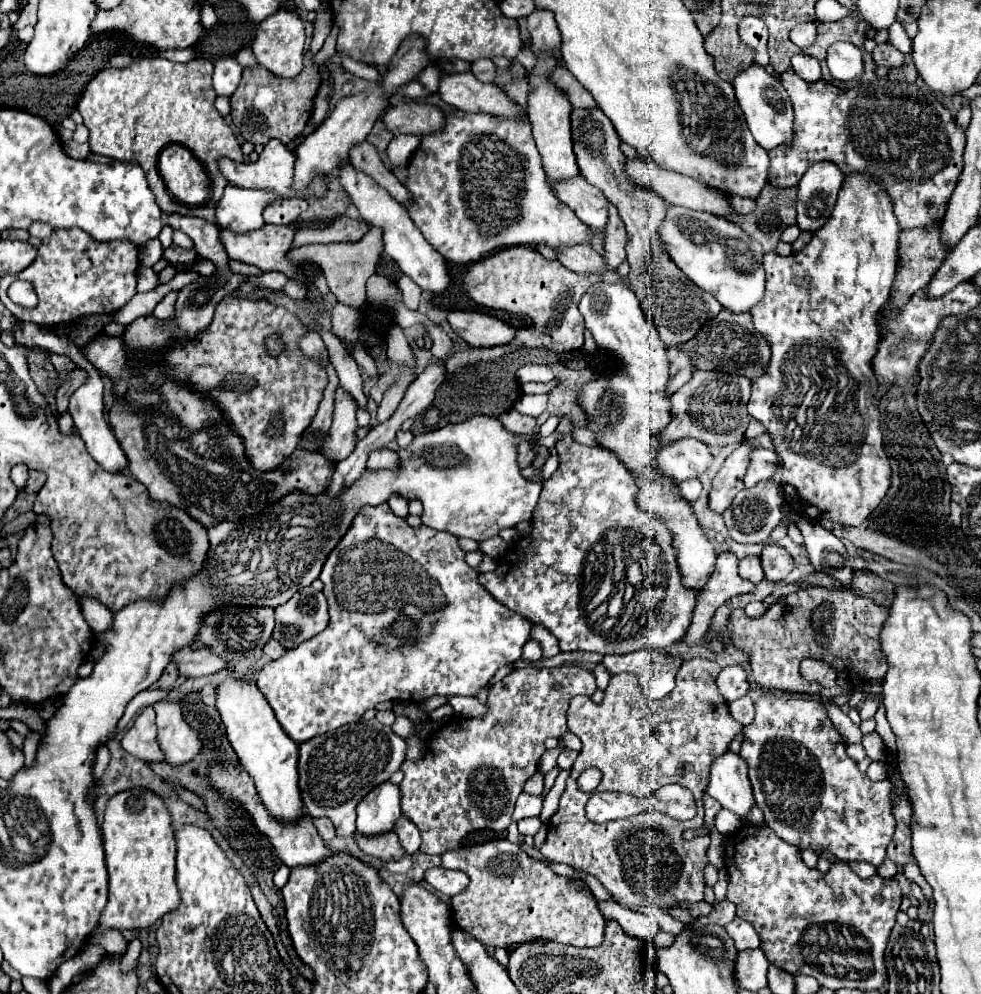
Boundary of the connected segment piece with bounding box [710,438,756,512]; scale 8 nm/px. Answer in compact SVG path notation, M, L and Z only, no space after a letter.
M746 438L724 462L716 478L712 480L710 490L710 508L716 512L724 512L732 498L744 488L742 478L746 474L746 468L750 464L750 454L756 450L756 446Z

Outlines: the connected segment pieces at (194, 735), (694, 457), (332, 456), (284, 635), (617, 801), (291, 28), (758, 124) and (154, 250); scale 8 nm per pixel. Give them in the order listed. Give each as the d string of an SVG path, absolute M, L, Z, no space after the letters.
M156 702L156 726L158 744L164 752L164 762L170 766L182 766L190 762L202 748L198 732L192 730L184 718L178 702Z
M682 438L670 442L658 450L658 464L678 484L690 478L698 478L712 466L714 456L710 448L694 438Z
M338 388L334 404L334 422L328 430L328 442L322 448L322 454L332 462L346 458L358 444L356 430L356 406L348 398L348 394L342 388Z
M310 586L298 590L286 604L280 604L274 608L276 616L276 628L273 630L273 638L276 638L284 648L296 648L302 642L314 638L328 626L328 608L326 608L326 598L322 592L312 590Z
M602 792L602 794L592 794L592 798L586 804L588 820L598 822L598 824L620 820L620 818L630 818L646 810L660 810L660 800L636 798L626 792Z
M280 10L280 12L268 16L266 20L262 20L258 24L252 50L254 50L254 56L256 56L258 64L268 68L276 76L294 78L304 68L304 42L306 42L306 34L304 34L302 20L292 12Z
M752 64L744 72L740 72L732 82L738 104L746 116L748 128L750 128L752 136L756 138L756 142L766 150L788 144L794 138L794 108L792 108L792 102L790 102L786 90L778 82L780 82L778 76L768 74L758 64Z
M158 238L140 248L140 266L154 266L162 258L162 244Z

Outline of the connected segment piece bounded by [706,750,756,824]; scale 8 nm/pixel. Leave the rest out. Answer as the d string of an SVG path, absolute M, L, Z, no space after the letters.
M730 750L724 754L724 758L718 758L718 762L714 762L706 792L718 800L722 808L734 812L742 824L746 824L748 812L756 806L746 764L738 754Z

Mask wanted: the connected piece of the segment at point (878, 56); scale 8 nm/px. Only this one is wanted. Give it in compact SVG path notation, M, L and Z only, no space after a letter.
M888 42L876 44L872 56L874 56L874 62L876 62L878 66L896 68L896 66L902 66L902 64L904 64L904 54L902 54L898 48L894 48L892 44L888 44Z

